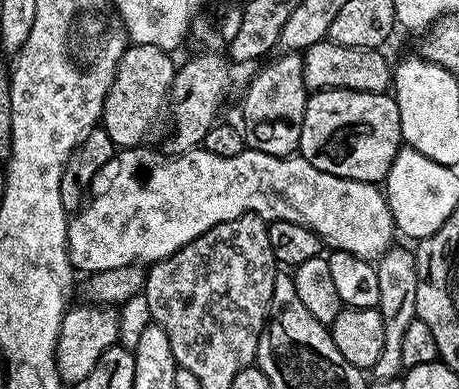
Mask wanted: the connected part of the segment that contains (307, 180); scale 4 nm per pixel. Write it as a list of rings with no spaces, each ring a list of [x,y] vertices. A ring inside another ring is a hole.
[[[143,145],[141,147],[127,147],[119,150],[114,158],[108,161],[108,165],[104,165],[104,169],[100,169],[100,173],[96,173],[84,206],[67,222],[66,249],[70,258],[70,264],[74,266],[75,272],[82,273],[82,271],[86,271],[85,273],[93,273],[95,271],[103,271],[104,269],[120,269],[121,267],[159,263],[161,259],[166,259],[172,253],[176,253],[181,247],[188,245],[196,237],[208,233],[208,229],[212,229],[216,224],[232,221],[244,214],[258,215],[262,219],[275,223],[292,221],[296,225],[304,225],[304,229],[312,229],[312,233],[320,236],[327,248],[343,251],[344,253],[352,253],[356,257],[371,261],[378,260],[395,242],[394,235],[396,236],[396,228],[394,219],[390,215],[390,206],[386,204],[385,194],[375,184],[365,183],[364,181],[352,181],[344,177],[336,177],[332,173],[324,173],[320,169],[316,169],[316,165],[312,165],[307,159],[301,158],[297,154],[269,156],[268,153],[247,149],[236,153],[236,157],[220,157],[216,153],[205,149],[195,149],[185,151],[183,155],[170,155],[167,157],[165,154],[162,154],[163,156],[157,155],[156,152],[149,151],[148,148],[149,146]]]

